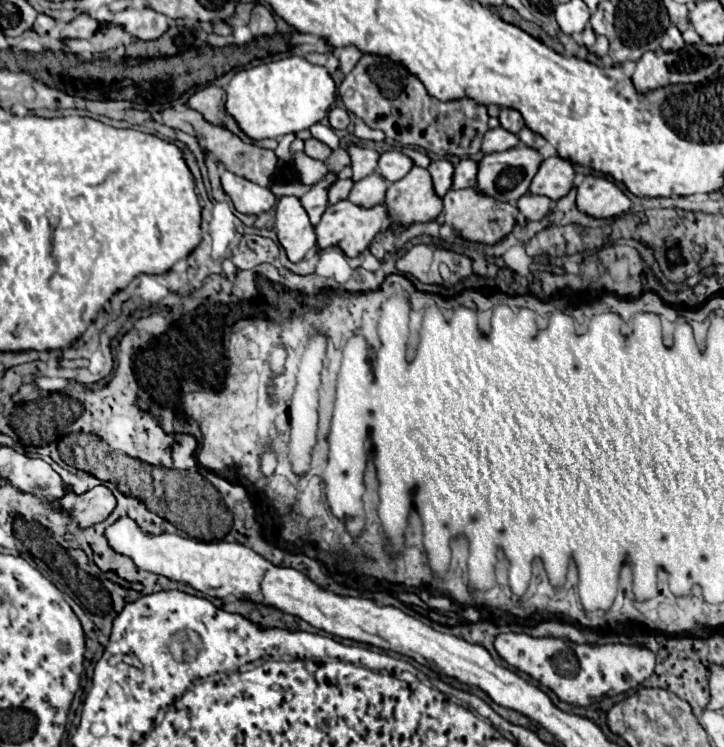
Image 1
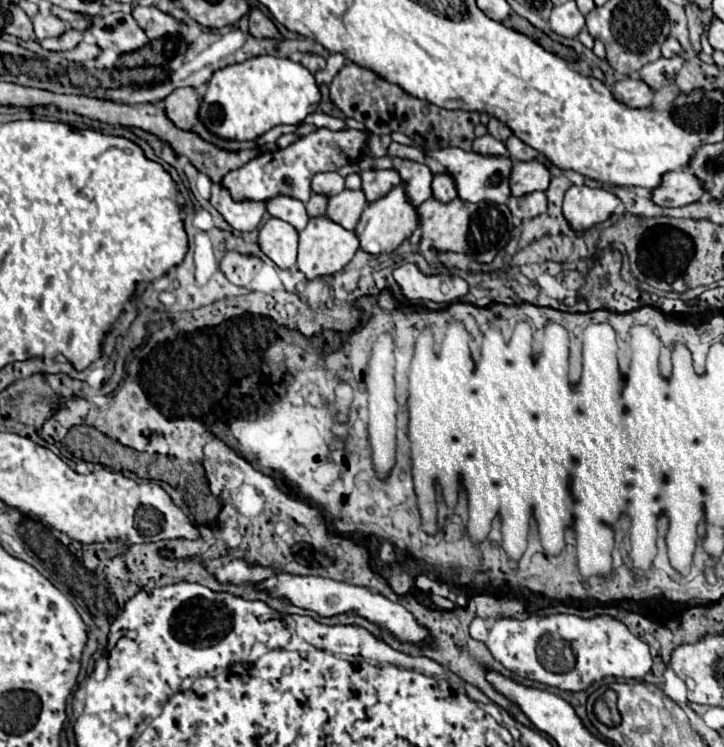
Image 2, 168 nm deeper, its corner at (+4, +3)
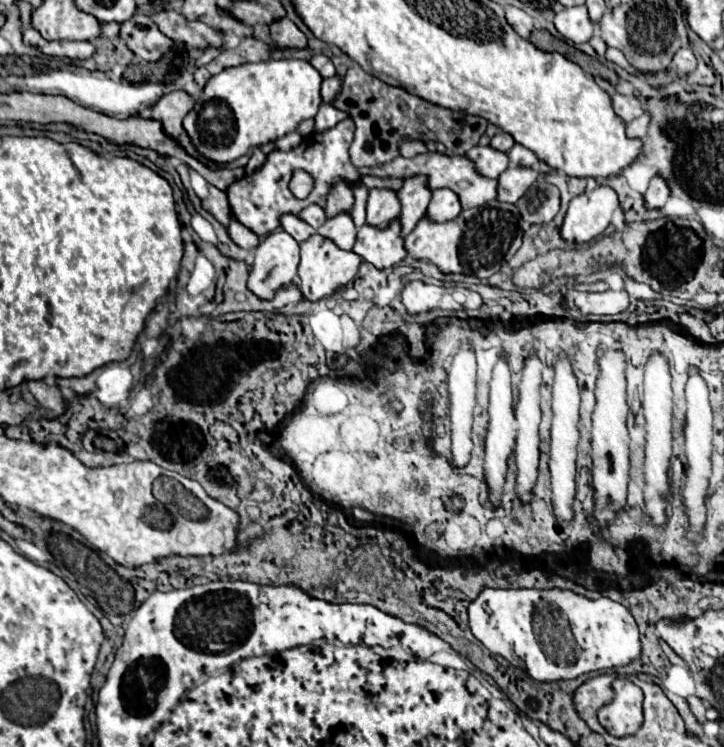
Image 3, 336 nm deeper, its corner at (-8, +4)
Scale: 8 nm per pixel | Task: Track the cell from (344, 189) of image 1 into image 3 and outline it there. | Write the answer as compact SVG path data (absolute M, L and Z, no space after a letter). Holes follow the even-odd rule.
M316 204L300 210L298 216L300 216L300 220L304 220L306 224L310 224L312 228L320 228L320 224L324 224L324 220L326 220L324 210L322 210L320 206L316 206Z

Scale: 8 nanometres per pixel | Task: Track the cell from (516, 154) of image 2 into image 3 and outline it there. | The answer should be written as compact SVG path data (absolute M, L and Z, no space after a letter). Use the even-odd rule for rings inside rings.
M520 144L512 146L512 150L508 152L508 158L510 158L510 164L514 164L514 166L526 166L526 168L530 168L530 166L534 166L538 162L536 154L532 150L520 146Z

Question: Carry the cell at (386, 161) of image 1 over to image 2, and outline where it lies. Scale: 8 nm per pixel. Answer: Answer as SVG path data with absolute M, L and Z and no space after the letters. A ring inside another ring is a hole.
M366 169L366 171L362 171L362 189L366 193L368 203L384 197L400 181L402 179L396 173L396 169Z

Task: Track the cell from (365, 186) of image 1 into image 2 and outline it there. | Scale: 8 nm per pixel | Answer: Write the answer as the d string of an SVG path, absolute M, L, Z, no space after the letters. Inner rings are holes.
M344 189L342 193L330 197L326 215L332 217L336 223L340 223L344 229L354 229L360 221L360 213L366 209L366 197L364 189Z

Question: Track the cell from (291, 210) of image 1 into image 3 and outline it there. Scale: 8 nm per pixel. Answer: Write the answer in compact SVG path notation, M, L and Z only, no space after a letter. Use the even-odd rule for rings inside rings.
M276 230L268 234L256 248L256 260L248 274L248 290L262 300L272 300L282 286L296 278L298 262L300 246L288 232Z

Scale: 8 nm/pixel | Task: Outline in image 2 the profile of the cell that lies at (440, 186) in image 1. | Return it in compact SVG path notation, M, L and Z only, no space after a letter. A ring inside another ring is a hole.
M392 157L392 165L398 169L402 181L406 183L406 195L416 207L432 197L434 173L424 163Z

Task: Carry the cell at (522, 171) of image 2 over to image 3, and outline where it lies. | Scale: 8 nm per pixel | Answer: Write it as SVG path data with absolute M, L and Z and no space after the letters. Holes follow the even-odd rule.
M506 168L498 176L498 200L514 204L538 180L538 172L530 168Z

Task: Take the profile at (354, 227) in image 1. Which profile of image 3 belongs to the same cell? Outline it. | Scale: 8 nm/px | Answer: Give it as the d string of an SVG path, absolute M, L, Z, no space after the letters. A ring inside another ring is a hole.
M318 234L310 236L306 242L300 244L300 266L298 266L300 284L298 284L298 288L302 292L302 298L310 300L310 302L328 298L332 292L336 292L338 288L342 288L354 280L354 276L358 274L360 262L362 260L358 254L340 250L334 242L322 238Z

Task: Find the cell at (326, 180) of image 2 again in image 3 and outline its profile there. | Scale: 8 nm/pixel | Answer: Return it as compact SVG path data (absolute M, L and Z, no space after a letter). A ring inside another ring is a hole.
M338 182L332 186L330 196L328 196L328 204L326 204L326 216L338 216L340 212L350 212L354 204L354 196L352 196L352 188L344 182Z

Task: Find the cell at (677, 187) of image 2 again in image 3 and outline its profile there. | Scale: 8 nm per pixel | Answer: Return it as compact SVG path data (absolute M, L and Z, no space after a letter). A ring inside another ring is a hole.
M654 176L654 178L650 180L650 184L648 184L646 194L644 194L644 206L646 206L646 208L652 208L652 210L658 210L658 208L664 206L664 202L666 202L668 198L670 198L668 184L666 184L662 178Z

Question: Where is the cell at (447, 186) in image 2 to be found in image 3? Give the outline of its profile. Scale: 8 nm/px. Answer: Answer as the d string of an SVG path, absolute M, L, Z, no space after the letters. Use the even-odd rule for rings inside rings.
M444 188L444 190L434 190L432 192L432 200L428 204L428 210L426 210L426 216L428 220L436 220L436 222L448 222L448 220L454 220L458 214L460 214L460 202L458 202L458 196Z

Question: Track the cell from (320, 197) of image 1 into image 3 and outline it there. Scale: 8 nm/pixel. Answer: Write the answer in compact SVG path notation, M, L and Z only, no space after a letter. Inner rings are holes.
M286 214L282 216L282 228L296 240L296 242L304 242L308 240L308 236L316 234L316 230L308 224L304 224L298 216L292 216L292 214Z

